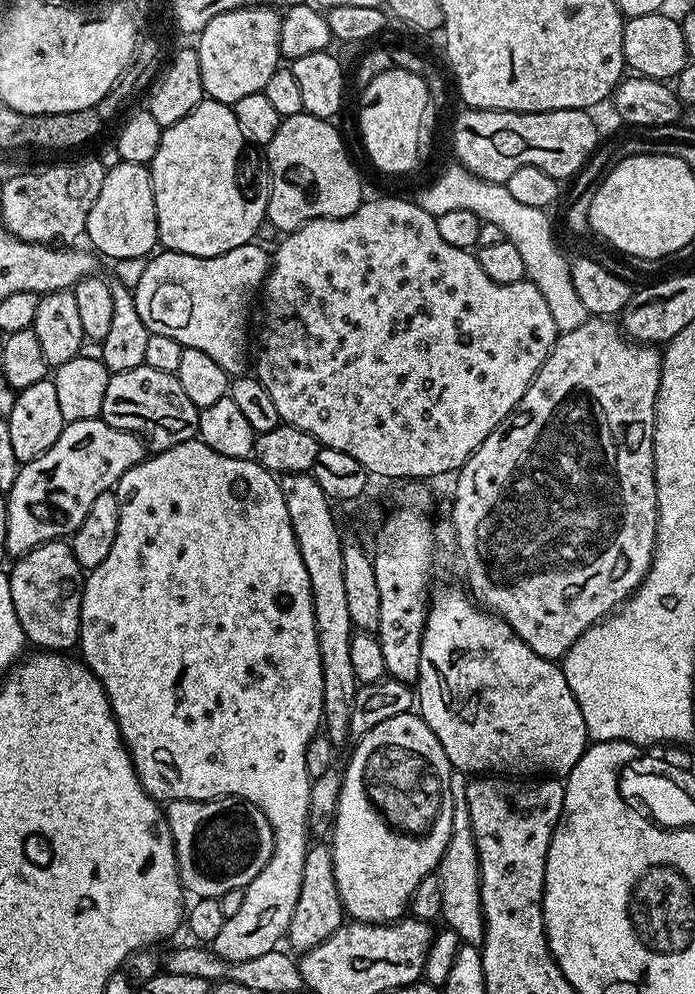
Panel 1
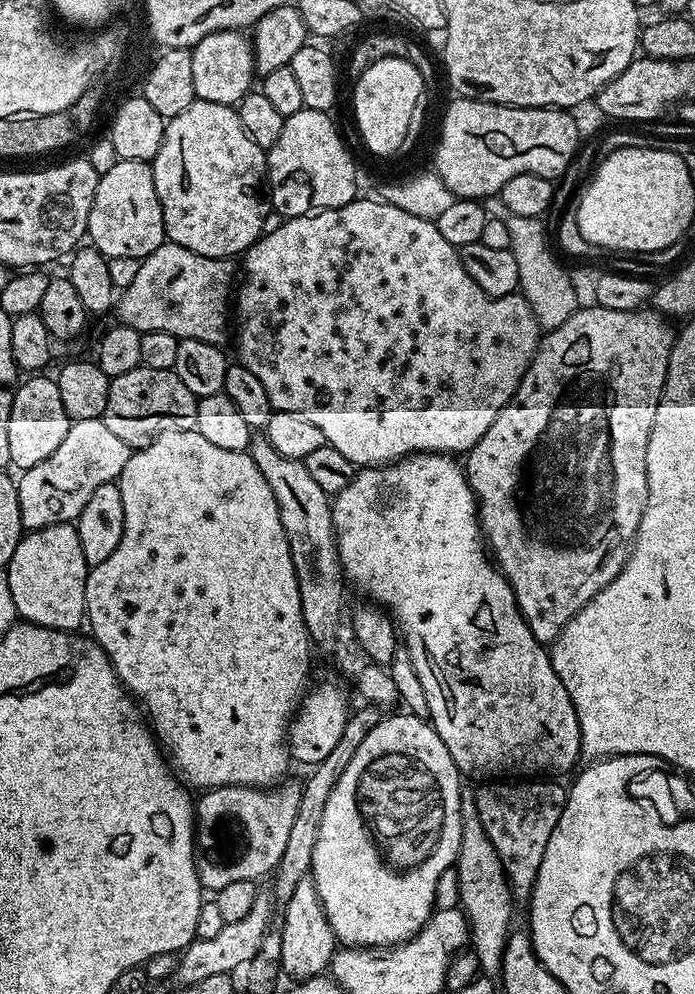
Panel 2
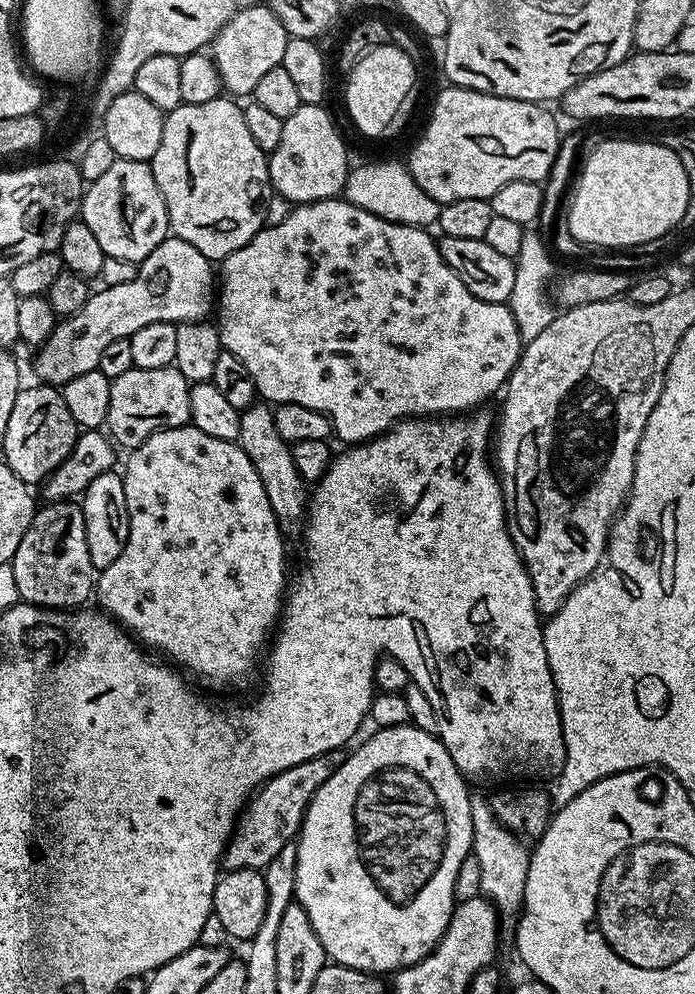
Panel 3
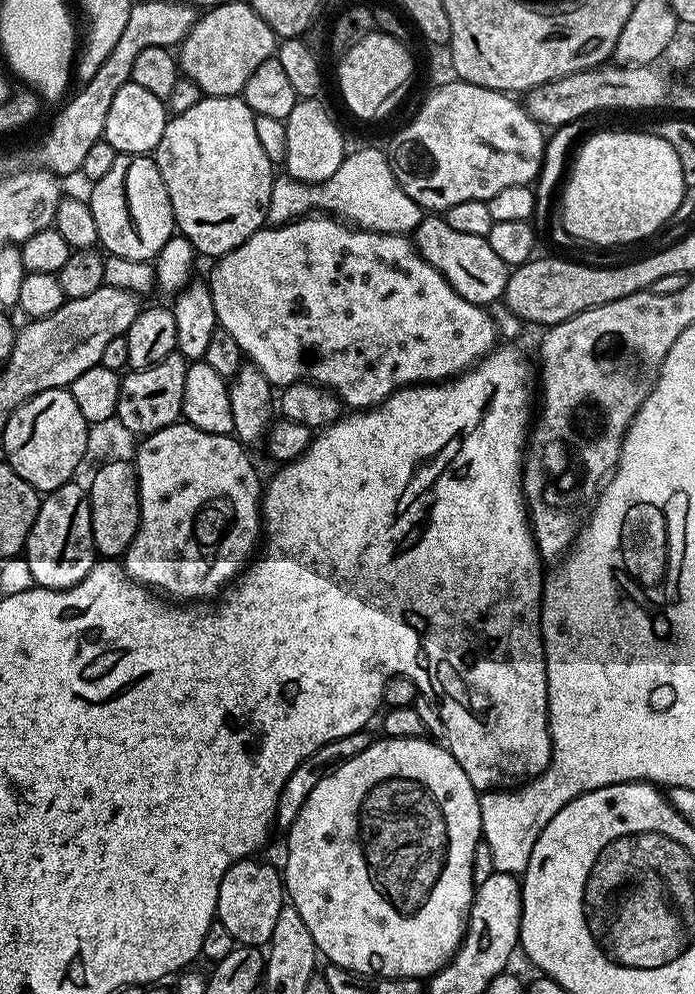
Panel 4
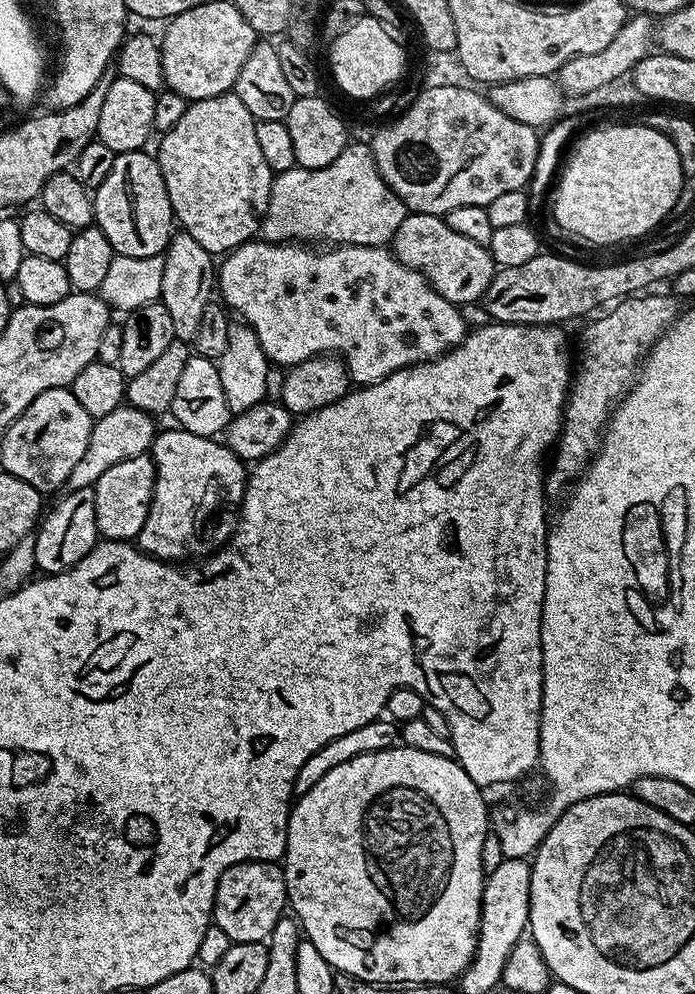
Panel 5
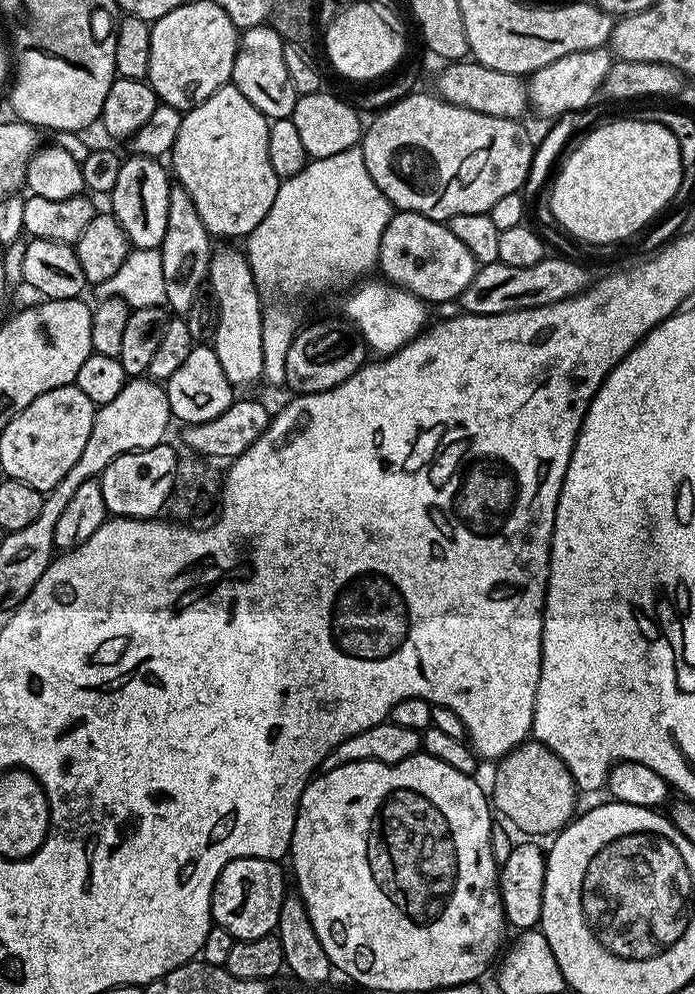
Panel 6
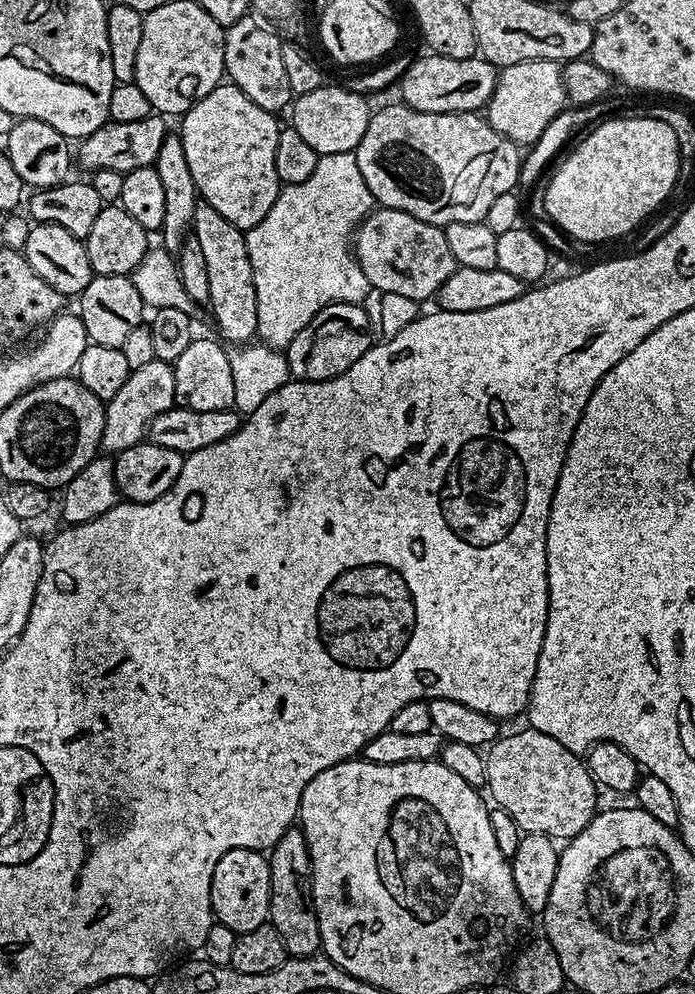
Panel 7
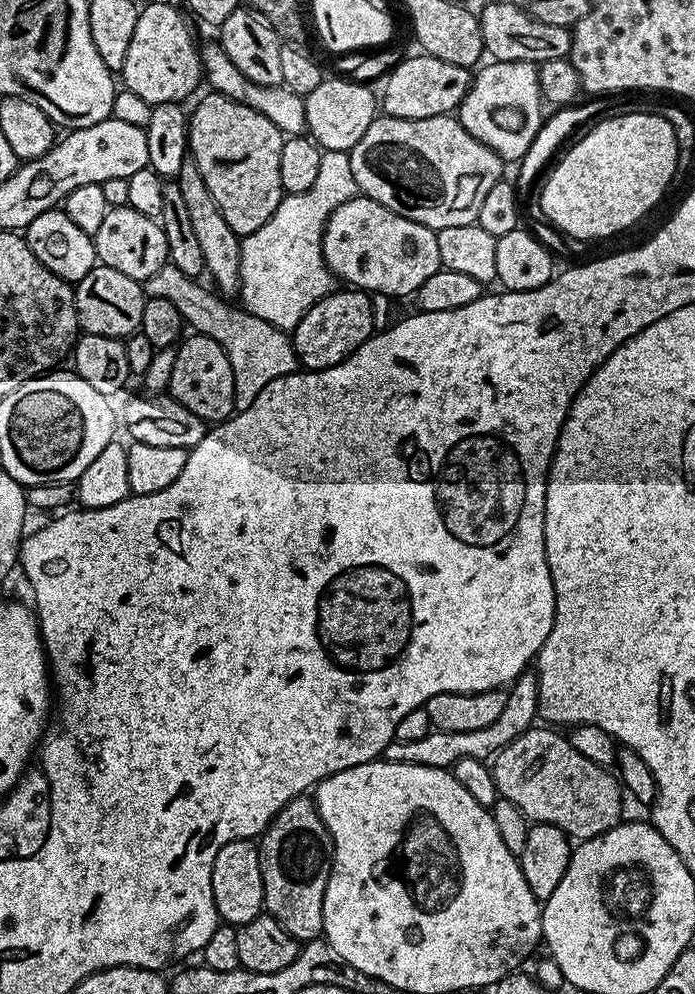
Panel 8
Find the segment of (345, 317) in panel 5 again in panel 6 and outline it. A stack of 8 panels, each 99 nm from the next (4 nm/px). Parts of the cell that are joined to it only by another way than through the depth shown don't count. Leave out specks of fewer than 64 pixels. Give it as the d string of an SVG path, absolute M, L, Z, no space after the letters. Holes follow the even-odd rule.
M372 278L361 279L353 287L357 288L345 298L344 312L348 315L345 317L371 351L373 348L381 357L391 356L403 344L408 344L425 331L429 323L430 308L425 301L418 299L413 292L408 292L405 288L397 288L383 278L368 279Z

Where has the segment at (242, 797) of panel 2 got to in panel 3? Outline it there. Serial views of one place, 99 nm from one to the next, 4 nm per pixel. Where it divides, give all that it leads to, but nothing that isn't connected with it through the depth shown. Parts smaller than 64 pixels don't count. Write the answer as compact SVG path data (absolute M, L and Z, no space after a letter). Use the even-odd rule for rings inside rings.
M332 748L328 752L318 754L314 758L306 758L306 762L298 762L298 766L290 766L290 770L282 770L282 774L272 776L265 784L260 785L252 793L252 799L244 806L238 821L238 827L232 832L222 857L222 864L229 872L243 868L264 869L275 858L282 846L293 843L299 830L300 823L308 809L308 803L314 794L338 770L346 755L344 748Z

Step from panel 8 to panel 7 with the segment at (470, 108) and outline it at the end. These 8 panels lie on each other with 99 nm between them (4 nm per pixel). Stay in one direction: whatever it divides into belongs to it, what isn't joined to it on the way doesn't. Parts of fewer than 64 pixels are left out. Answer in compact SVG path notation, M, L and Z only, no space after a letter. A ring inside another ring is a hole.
M531 60L518 62L499 69L496 78L496 89L486 109L488 125L498 134L510 138L515 144L531 146L535 144L550 126L550 122L565 111L566 97L564 95L564 74L561 61Z

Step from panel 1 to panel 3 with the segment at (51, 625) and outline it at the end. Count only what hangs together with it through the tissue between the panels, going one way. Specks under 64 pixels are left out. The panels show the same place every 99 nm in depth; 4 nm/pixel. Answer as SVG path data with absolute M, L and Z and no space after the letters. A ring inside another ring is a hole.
M75 499L45 503L30 522L26 534L22 534L22 542L14 554L11 566L14 570L14 582L18 582L18 594L23 603L57 610L76 610L87 605L84 603L87 602L88 596L90 600L93 595L98 569L94 562L90 562L90 550L86 546L83 507Z

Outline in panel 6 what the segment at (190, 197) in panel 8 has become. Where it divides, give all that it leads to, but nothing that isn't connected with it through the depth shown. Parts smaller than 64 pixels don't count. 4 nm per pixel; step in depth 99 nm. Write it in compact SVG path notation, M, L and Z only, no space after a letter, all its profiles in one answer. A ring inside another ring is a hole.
M217 247L208 267L207 287L218 306L218 330L210 346L218 354L226 378L234 386L252 384L263 377L262 370L262 322L265 305L260 304L262 293L256 287L256 279L250 270L250 262L243 251L236 248Z

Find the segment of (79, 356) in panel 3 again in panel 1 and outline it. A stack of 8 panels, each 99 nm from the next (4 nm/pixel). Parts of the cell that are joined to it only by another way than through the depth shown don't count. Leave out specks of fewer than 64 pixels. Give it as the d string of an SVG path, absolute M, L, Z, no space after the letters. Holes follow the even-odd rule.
M260 242L234 246L234 250L221 256L195 256L160 250L148 260L146 270L142 270L142 278L138 278L138 286L132 292L132 297L138 306L138 316L142 322L146 322L149 333L166 334L166 338L174 338L174 342L183 348L210 354L210 358L214 358L214 362L218 362L229 377L235 378L250 364L248 311L252 308L252 299L255 296L257 299L264 279L268 277L269 267L269 249L264 249Z

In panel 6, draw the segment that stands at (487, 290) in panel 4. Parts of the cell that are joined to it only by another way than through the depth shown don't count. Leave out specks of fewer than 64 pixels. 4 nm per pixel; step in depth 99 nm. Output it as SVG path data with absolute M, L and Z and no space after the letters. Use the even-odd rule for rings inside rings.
M393 211L382 234L378 272L389 284L413 292L429 305L459 301L462 290L470 286L478 265L474 254L454 234L447 223L431 220L417 212Z

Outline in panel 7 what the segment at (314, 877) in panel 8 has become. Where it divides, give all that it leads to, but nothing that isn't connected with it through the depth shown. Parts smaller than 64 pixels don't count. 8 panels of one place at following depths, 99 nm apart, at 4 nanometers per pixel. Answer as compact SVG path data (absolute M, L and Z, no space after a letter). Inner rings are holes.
M293 826L270 849L270 910L268 920L272 928L278 930L286 946L289 957L314 956L321 951L320 923L316 909L312 907L312 859L308 853L308 843L299 827Z

